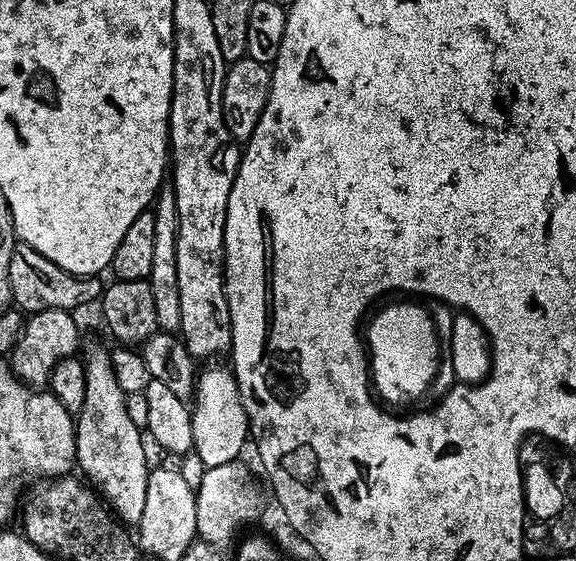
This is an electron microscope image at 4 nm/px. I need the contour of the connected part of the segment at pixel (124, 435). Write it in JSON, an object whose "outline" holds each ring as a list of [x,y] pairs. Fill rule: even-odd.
{"outline":[[[93,345],[83,354],[85,371],[85,396],[81,411],[76,416],[75,426],[75,453],[76,464],[83,471],[82,476],[86,482],[95,489],[104,499],[108,508],[115,514],[116,518],[124,524],[137,525],[143,514],[145,506],[145,493],[150,472],[147,465],[145,447],[141,441],[142,430],[136,427],[133,419],[129,419],[127,407],[127,396],[119,385],[114,375],[114,367],[110,358],[110,352]]]}

